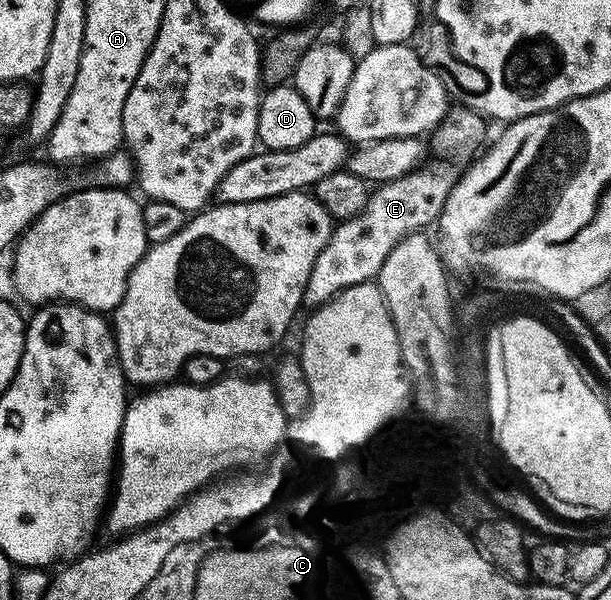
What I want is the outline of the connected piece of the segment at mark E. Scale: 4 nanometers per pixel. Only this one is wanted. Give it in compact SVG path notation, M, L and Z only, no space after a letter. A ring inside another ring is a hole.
M467 105L453 106L430 135L431 154L433 151L440 160L437 163L425 162L411 175L379 184L357 215L333 226L332 236L326 241L322 253L318 253L314 269L310 269L303 306L315 309L354 285L375 280L382 269L382 261L390 257L390 249L394 249L394 245L402 242L407 235L423 232L428 229L424 227L431 223L433 226L439 220L442 209L446 209L446 197L450 197L458 178L456 173L448 171L448 167L477 149L488 131L487 125L485 116L479 111L473 111Z

